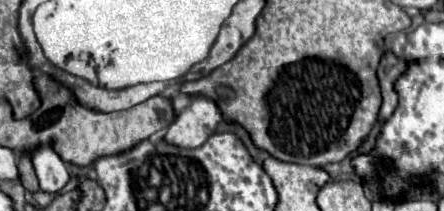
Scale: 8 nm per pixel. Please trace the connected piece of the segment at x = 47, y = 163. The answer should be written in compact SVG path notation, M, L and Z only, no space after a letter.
M51 144L37 146L33 150L31 160L33 160L33 166L35 166L43 192L57 192L67 184L67 180L69 180L67 166Z

